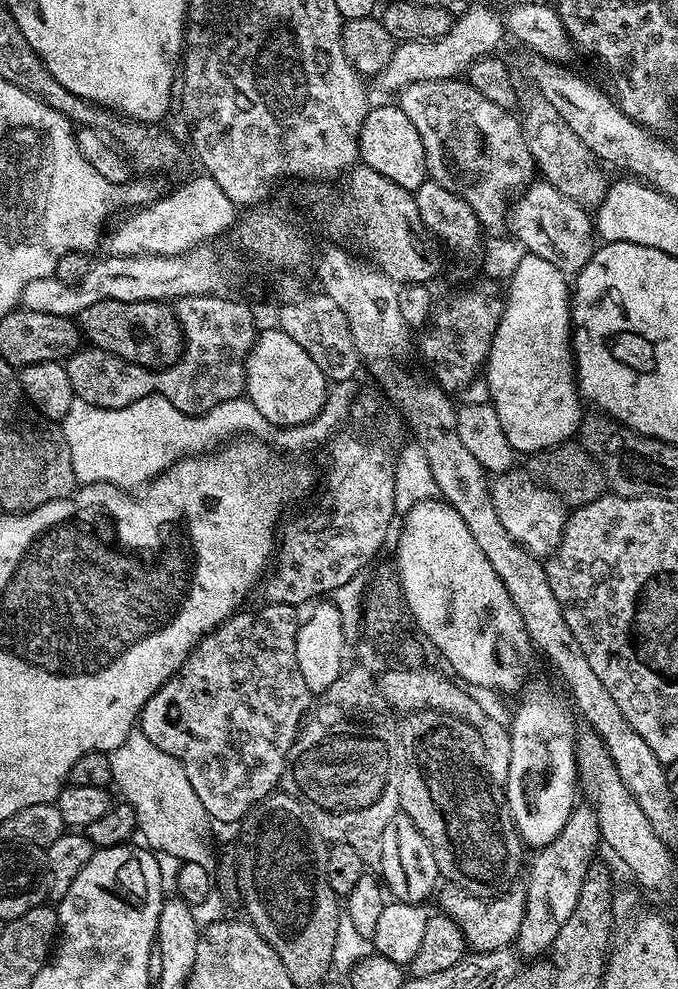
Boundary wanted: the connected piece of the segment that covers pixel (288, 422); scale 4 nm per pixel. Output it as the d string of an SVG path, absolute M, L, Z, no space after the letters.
M278 326L259 333L244 363L246 399L277 429L310 424L327 397L330 381L318 370L318 362Z

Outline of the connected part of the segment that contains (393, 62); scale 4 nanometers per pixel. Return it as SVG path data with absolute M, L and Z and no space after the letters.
M471 8L453 19L452 29L445 36L401 39L378 79L395 90L402 90L415 80L451 80L459 77L480 56L495 53L500 39L506 36L505 21L501 17L499 20L488 8Z

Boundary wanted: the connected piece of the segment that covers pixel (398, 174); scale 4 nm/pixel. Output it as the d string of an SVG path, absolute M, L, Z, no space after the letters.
M399 103L380 104L369 107L360 130L359 159L370 165L378 174L390 178L390 182L398 182L398 186L414 190L422 186L428 176L428 167L424 164L422 138L418 138L418 130L414 130L414 122L400 109Z

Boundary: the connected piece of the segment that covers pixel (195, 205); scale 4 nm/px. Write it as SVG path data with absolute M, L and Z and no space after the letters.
M200 172L199 175L190 179L174 192L160 198L157 197L149 204L141 205L129 211L114 228L107 227L101 237L100 248L105 255L112 256L177 256L201 243L211 241L212 237L222 233L224 230L237 225L238 206L232 199L223 193L218 182L210 178L207 173Z

